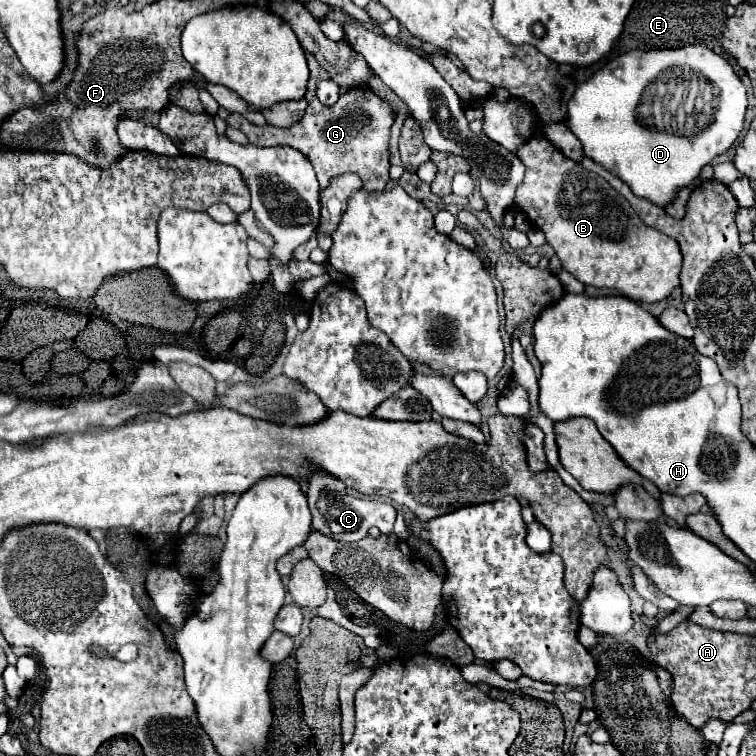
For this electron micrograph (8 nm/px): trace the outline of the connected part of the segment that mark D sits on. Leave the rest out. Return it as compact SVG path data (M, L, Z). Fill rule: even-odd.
M706 46L656 49L650 50L650 52L634 49L606 62L592 78L578 84L574 96L568 102L568 128L582 142L584 154L588 158L592 158L596 164L600 164L602 168L606 168L608 172L618 176L622 182L626 182L636 196L646 198L660 208L666 208L676 200L678 190L682 186L688 186L702 172L702 168L706 164L710 164L716 156L728 152L728 148L734 144L734 140L740 136L740 132L744 128L746 104L748 104L746 102L746 88L740 82L740 78L734 74L730 62ZM664 70L680 72L680 76L692 76L692 84L696 84L696 92L692 92L692 96L688 96L688 100L696 100L696 112L692 112L692 120L684 120L684 124L680 124L680 128L672 128L672 134L676 134L676 136L672 136L668 132L648 130L648 128L640 126L636 120L636 106L640 102L644 88L652 80L656 80L656 76ZM708 82L712 82L720 90L718 110L716 110L716 88L712 88L712 84L708 84Z

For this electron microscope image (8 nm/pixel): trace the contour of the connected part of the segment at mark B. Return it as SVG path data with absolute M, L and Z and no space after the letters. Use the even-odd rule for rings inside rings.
M532 136L518 148L518 158L526 166L526 178L516 190L516 206L526 212L528 222L546 234L548 244L556 250L562 266L586 286L614 288L636 302L658 302L672 294L680 286L682 254L674 238L648 228L636 216L634 208L624 196L614 192L608 182L594 172L584 170L578 162L566 158L544 136Z

